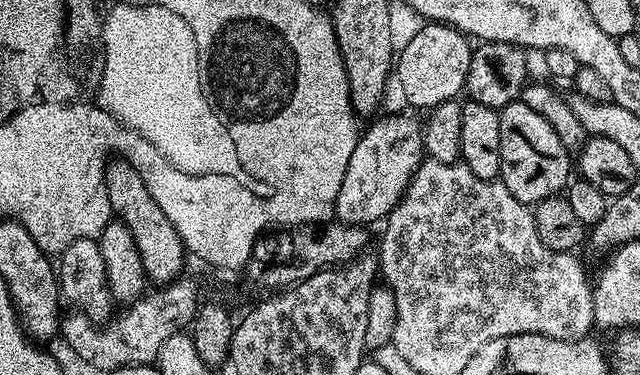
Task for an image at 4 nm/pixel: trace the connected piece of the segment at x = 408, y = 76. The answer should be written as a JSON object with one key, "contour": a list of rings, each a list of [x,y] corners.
{"contour":[[[424,22],[421,25],[395,57],[394,80],[400,83],[400,92],[406,103],[431,110],[442,102],[457,99],[464,92],[473,45],[469,37],[450,24]]]}

